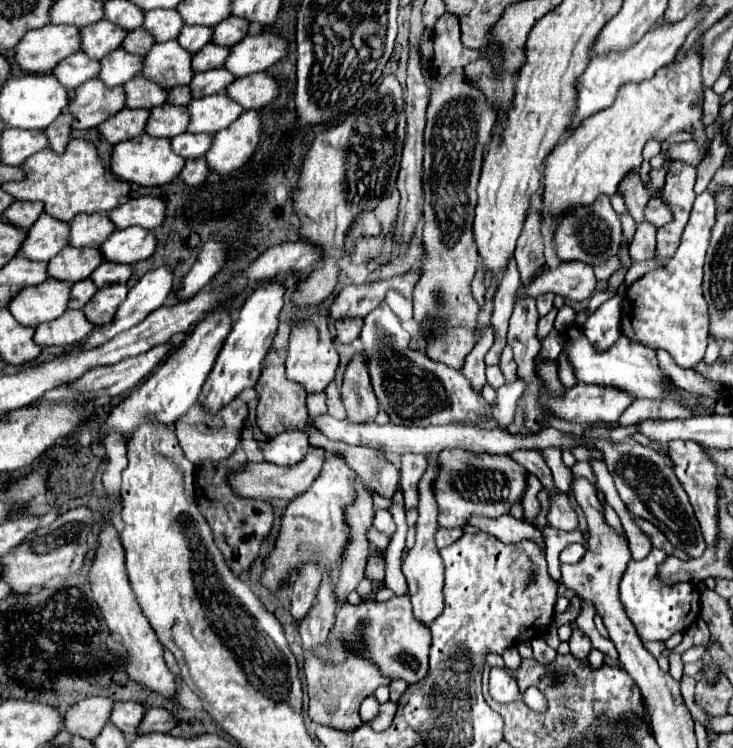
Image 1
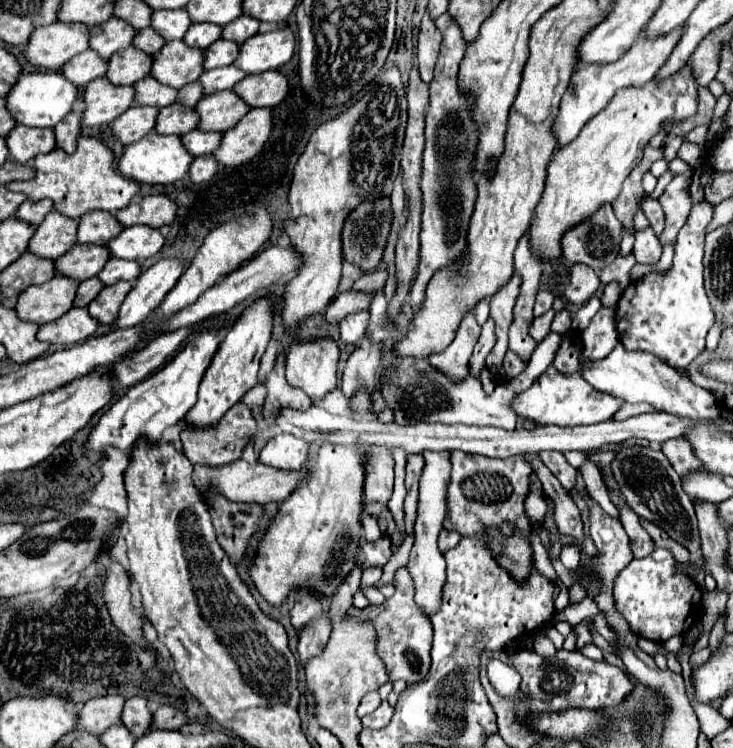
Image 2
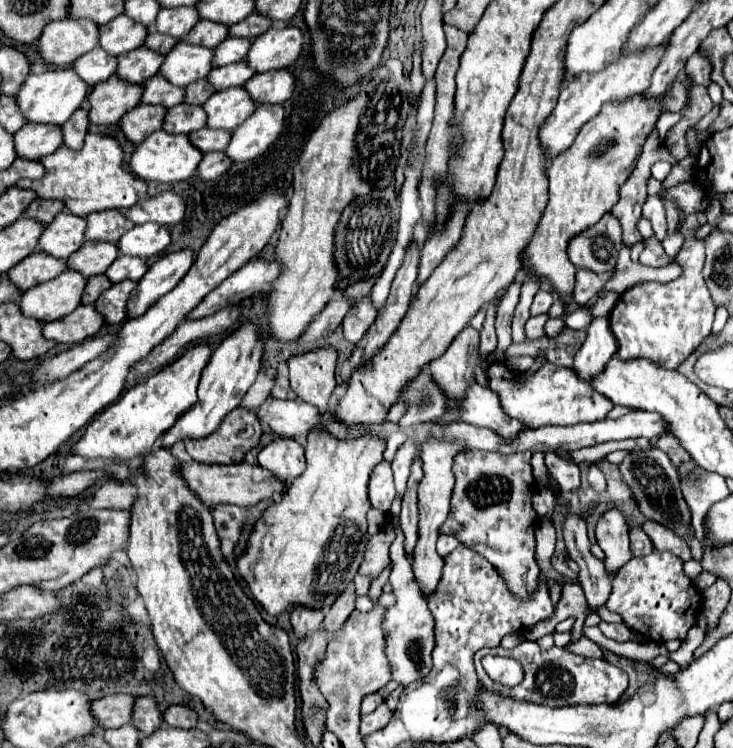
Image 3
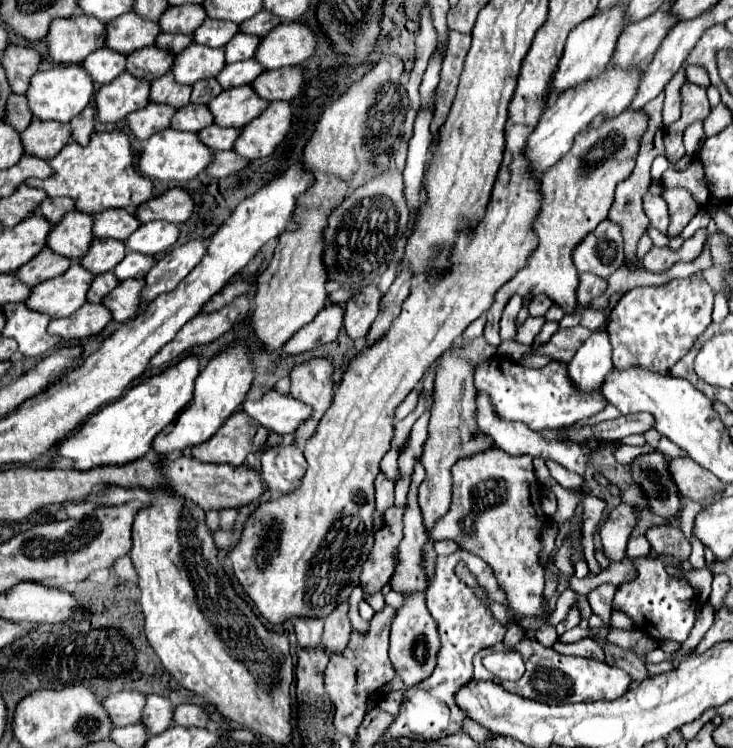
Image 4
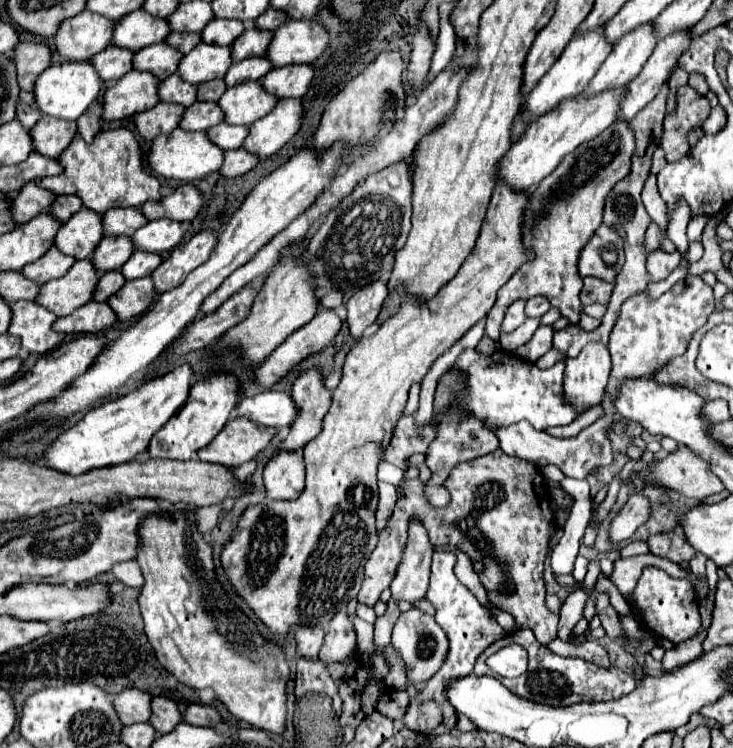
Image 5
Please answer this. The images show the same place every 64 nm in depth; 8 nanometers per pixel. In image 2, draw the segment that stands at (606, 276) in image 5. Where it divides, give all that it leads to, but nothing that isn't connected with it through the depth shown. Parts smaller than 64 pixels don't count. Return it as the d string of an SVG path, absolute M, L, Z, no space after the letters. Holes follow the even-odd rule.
M604 206L596 218L582 222L576 230L564 234L564 258L570 264L586 264L600 272L620 252L622 224L612 212L612 206Z

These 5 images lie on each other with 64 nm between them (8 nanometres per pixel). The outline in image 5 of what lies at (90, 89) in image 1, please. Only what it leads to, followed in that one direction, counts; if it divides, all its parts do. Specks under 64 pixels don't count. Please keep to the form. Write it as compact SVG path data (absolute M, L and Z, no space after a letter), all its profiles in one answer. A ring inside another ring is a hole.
M132 70L124 78L110 86L104 94L104 120L130 118L138 112L154 108L158 98L160 80L150 72Z

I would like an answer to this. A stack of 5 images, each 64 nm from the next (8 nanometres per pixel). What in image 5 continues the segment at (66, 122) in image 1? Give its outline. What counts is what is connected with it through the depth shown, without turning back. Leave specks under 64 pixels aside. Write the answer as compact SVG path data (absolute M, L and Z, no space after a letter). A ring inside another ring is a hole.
M96 104L96 108L88 108L80 120L78 120L78 134L86 140L92 142L94 136L100 132L102 124L102 104Z

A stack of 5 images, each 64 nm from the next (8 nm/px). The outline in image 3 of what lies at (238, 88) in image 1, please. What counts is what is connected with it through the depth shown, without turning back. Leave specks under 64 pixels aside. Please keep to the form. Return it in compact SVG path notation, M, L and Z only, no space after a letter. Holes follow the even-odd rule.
M270 70L252 76L244 88L258 104L282 104L294 92L294 76L288 70Z

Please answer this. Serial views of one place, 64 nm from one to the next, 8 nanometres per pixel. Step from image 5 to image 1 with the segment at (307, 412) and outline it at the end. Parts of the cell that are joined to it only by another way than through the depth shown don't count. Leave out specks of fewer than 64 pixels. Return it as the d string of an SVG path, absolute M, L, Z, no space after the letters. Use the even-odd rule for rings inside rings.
M312 314L310 320L302 320L294 326L290 334L288 358L286 358L286 376L288 380L300 384L308 394L324 392L334 380L338 368L338 352L334 348L334 338L328 332L328 316Z

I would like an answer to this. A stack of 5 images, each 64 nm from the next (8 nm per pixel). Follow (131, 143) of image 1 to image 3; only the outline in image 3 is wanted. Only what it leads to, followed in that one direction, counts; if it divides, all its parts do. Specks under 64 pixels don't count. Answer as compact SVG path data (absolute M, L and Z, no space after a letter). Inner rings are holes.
M158 130L150 134L142 144L138 144L128 166L134 174L138 174L138 178L146 182L152 182L152 180L154 182L180 182L196 174L196 168L202 156L204 154L190 142L188 134L170 134L170 132Z

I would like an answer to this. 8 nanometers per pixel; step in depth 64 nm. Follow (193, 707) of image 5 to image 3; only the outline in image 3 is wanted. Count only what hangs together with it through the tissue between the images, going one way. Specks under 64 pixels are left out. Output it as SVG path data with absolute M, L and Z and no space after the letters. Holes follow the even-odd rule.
M170 706L164 712L164 722L176 728L194 728L198 724L198 714L186 706Z

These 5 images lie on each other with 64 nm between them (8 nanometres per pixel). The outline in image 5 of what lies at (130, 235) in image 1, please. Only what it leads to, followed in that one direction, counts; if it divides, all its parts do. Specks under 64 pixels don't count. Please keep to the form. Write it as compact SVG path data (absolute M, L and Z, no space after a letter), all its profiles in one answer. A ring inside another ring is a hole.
M168 218L150 220L132 236L136 248L156 254L168 254L182 242L182 238L184 238L182 222L172 222Z

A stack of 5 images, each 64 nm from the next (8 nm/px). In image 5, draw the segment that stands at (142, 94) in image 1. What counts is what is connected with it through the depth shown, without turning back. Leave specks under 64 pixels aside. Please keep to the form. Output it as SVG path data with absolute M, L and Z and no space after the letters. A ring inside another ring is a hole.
M178 74L168 76L160 84L160 100L162 102L176 102L182 106L190 106L196 102L196 92L198 92L198 86L182 80Z

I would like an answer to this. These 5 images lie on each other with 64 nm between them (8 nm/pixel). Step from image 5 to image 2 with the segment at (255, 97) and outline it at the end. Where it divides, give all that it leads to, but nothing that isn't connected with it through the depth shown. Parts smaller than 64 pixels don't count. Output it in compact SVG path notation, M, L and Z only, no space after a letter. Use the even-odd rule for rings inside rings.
M222 90L202 98L196 110L202 118L198 126L200 130L226 132L250 112L250 106L234 90Z

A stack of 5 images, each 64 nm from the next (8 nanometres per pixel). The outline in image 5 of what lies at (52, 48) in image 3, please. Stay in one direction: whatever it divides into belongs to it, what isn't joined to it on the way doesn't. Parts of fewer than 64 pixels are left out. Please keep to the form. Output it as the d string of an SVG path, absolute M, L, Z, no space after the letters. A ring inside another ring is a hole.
M84 10L78 16L68 18L56 32L56 48L66 60L90 60L112 42L114 22Z

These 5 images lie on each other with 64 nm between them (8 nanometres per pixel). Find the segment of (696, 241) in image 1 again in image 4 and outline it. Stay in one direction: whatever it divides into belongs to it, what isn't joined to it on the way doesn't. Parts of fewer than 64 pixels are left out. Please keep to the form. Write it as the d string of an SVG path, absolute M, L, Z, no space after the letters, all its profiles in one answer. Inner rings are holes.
M700 274L672 280L666 286L642 286L624 294L610 314L608 336L612 342L614 368L642 368L666 374L698 340L712 322L714 292L700 284Z

